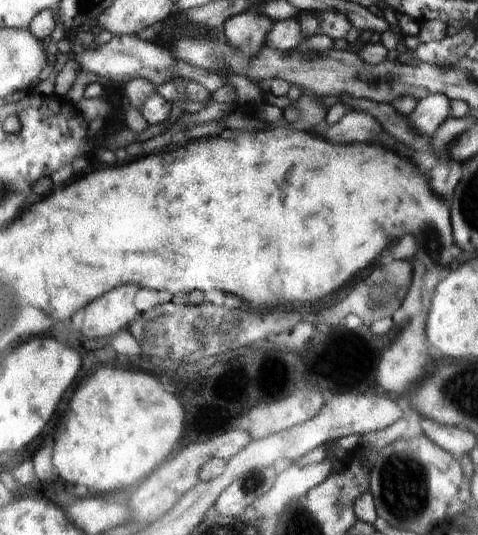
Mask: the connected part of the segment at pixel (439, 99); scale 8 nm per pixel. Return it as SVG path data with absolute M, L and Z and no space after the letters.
M442 93L426 95L417 101L413 113L407 118L409 129L413 128L420 134L431 137L439 124L442 124L450 114L450 99Z

